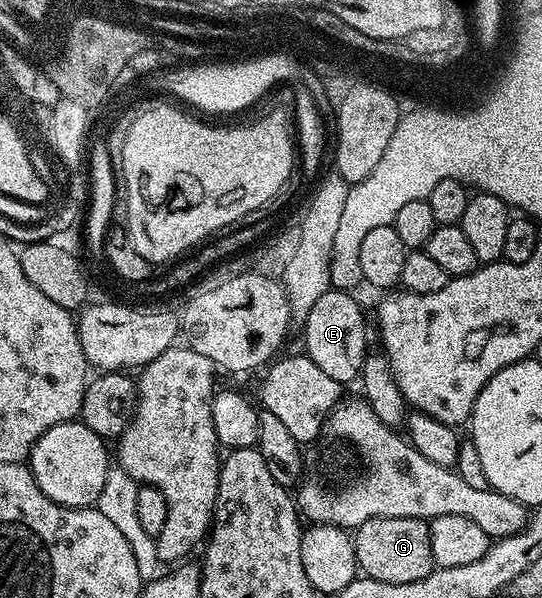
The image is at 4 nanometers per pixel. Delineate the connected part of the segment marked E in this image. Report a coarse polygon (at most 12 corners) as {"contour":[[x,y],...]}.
{"contour":[[331,290],[303,325],[304,355],[342,386],[360,377],[365,316]]}

